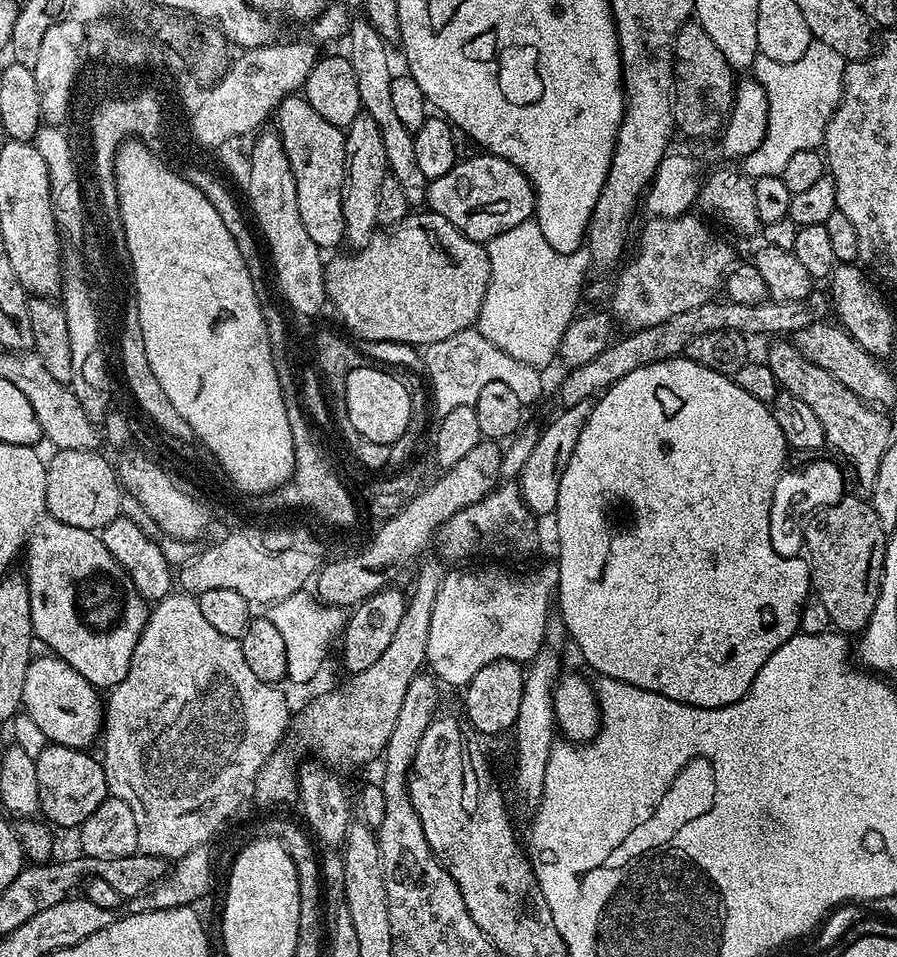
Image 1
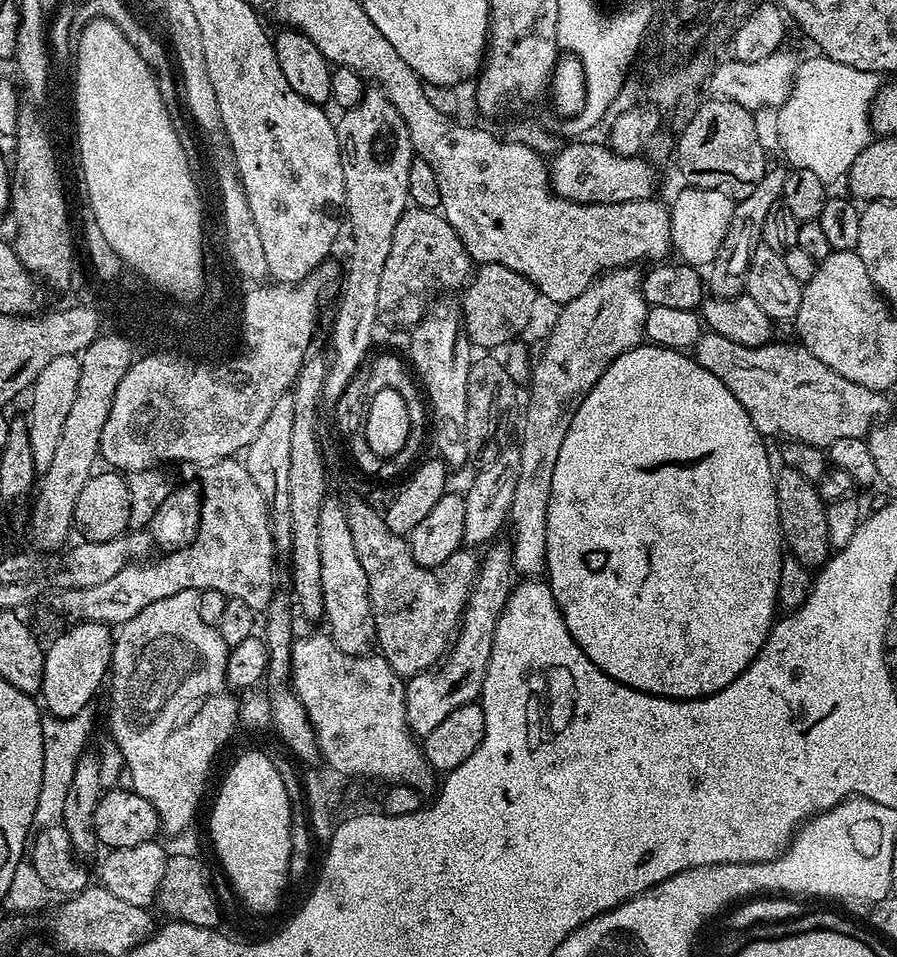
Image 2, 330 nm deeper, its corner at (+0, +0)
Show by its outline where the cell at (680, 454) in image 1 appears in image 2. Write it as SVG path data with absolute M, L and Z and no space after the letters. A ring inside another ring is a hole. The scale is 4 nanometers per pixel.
M644 342L639 346L631 348L629 352L623 352L617 360L594 382L591 390L585 394L582 406L578 406L578 414L574 414L574 422L570 422L570 430L566 430L566 438L562 442L562 451L558 454L558 463L554 466L554 482L550 482L550 502L548 503L548 513L546 514L546 582L552 588L552 593L556 599L556 604L560 607L562 618L566 622L566 630L578 642L578 646L610 678L622 682L639 692L645 692L651 696L665 696L671 700L697 700L703 696L709 696L715 692L720 692L738 674L742 674L750 666L750 662L756 660L756 655L762 650L766 642L768 632L771 630L774 621L778 616L778 605L776 595L778 594L778 574L784 561L786 552L782 547L782 537L780 534L780 519L778 518L778 498L776 497L776 472L772 468L772 460L768 457L768 448L765 437L750 422L750 414L742 410L742 402L710 374L691 355L683 351L676 351L672 348L657 347L653 343Z

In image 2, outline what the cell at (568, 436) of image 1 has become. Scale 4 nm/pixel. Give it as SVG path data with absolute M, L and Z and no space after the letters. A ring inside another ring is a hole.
M493 543L480 560L480 569L476 572L464 619L460 622L460 630L448 655L435 668L407 677L404 685L406 718L417 737L428 736L430 730L435 730L445 720L446 714L454 714L458 706L473 703L482 690L486 666L490 662L490 650L494 646L494 630L514 587L512 550L507 543L500 543Z

